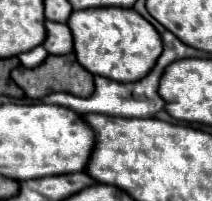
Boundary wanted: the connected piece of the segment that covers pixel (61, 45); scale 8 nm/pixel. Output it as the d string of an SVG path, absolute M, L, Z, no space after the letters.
M46 20L46 40L42 42L48 54L68 54L72 52L72 32L66 24Z

